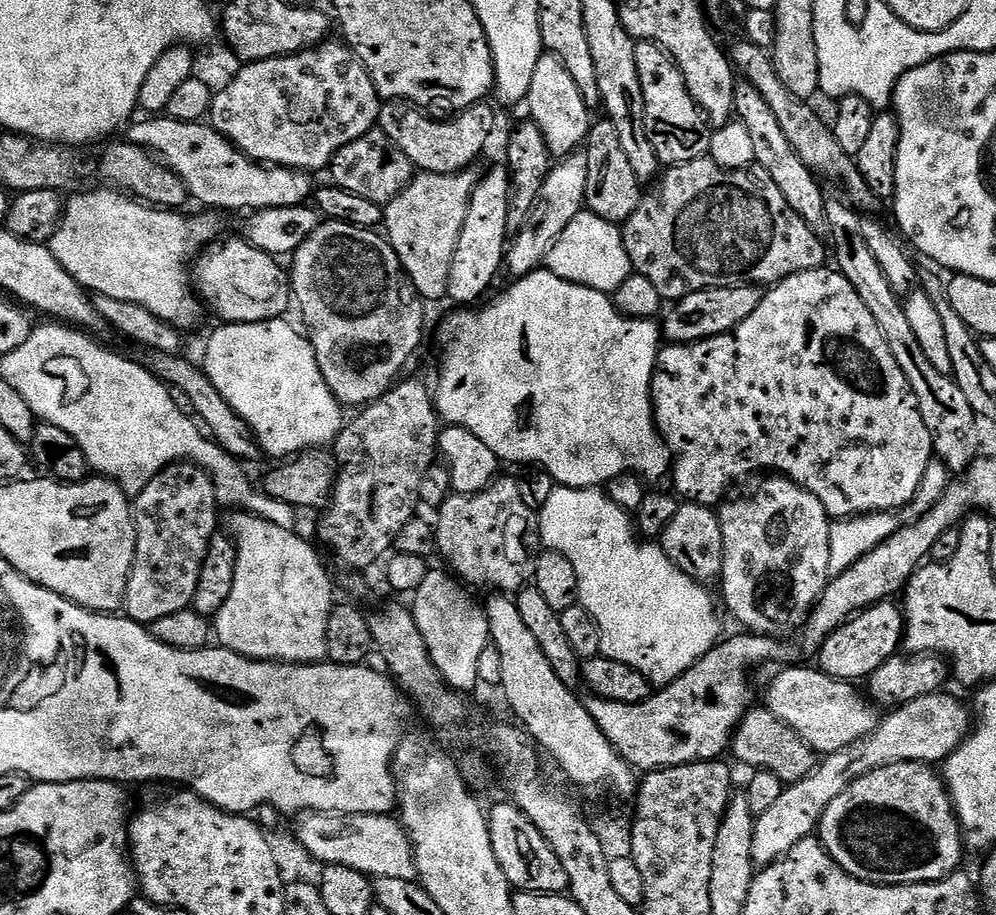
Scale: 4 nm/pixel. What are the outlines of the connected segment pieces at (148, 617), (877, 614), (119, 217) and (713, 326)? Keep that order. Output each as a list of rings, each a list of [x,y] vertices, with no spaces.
[[[179,462],[161,470],[134,500],[136,517],[136,557],[124,595],[123,611],[129,620],[151,626],[158,618],[178,614],[178,610],[189,607],[198,590],[198,574],[202,574],[202,562],[208,553],[208,543],[217,535],[216,528],[216,482],[205,468],[196,464]]]
[[[879,602],[856,613],[818,650],[818,667],[836,680],[864,682],[872,672],[901,651],[904,639],[904,613],[899,603]]]
[[[99,187],[93,192],[80,192],[67,201],[64,218],[50,241],[54,258],[58,258],[64,269],[89,293],[122,298],[122,302],[138,302],[138,306],[146,306],[152,314],[158,314],[158,318],[181,330],[194,327],[203,318],[206,308],[194,291],[190,265],[221,235],[221,217],[216,214],[183,216],[183,211],[154,208],[123,190]]]
[[[734,284],[727,288],[698,288],[689,291],[675,301],[672,313],[662,320],[662,336],[674,344],[692,344],[695,340],[705,340],[720,336],[739,326],[760,305],[761,289],[755,284]]]

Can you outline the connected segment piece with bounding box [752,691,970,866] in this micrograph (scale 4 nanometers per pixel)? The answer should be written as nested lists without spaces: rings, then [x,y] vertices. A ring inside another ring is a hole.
[[[943,691],[932,692],[929,696],[914,698],[910,702],[893,707],[889,711],[892,713],[889,716],[885,715],[873,732],[866,734],[861,740],[856,740],[842,750],[827,753],[812,769],[809,776],[796,781],[794,784],[787,785],[782,798],[778,798],[778,802],[774,802],[774,806],[770,806],[770,810],[766,810],[756,817],[752,861],[758,866],[772,864],[773,861],[785,856],[802,838],[813,835],[817,831],[826,806],[830,806],[830,802],[834,798],[838,798],[838,794],[842,794],[842,790],[846,790],[846,786],[850,786],[856,779],[866,775],[870,770],[898,762],[914,762],[915,764],[936,766],[947,760],[951,752],[963,742],[964,737],[970,731],[970,712],[969,709],[968,712],[964,709],[962,701],[944,695]]]

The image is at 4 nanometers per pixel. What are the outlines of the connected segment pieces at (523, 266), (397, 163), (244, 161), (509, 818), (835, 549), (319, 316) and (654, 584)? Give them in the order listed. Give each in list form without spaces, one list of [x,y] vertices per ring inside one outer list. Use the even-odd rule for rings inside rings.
[[[577,150],[553,163],[542,190],[538,190],[538,198],[534,202],[524,227],[511,237],[506,249],[506,272],[509,272],[509,277],[528,276],[547,261],[548,252],[554,246],[554,242],[558,242],[562,230],[566,230],[566,226],[574,222],[576,215],[585,211],[587,177],[587,151]]]
[[[373,130],[362,138],[342,146],[338,154],[332,156],[330,173],[331,183],[342,190],[350,190],[352,194],[362,194],[362,198],[370,198],[370,202],[378,202],[386,206],[414,179],[414,169],[410,158],[402,154],[396,143],[389,140],[383,132]]]
[[[167,118],[144,119],[148,120],[137,119],[127,129],[127,143],[137,144],[155,153],[184,180],[189,197],[205,204],[208,207],[205,209],[219,210],[221,213],[251,213],[261,208],[304,206],[313,195],[314,183],[307,171],[269,166],[252,160],[246,153],[238,151],[211,123],[187,124]]]
[[[511,802],[496,804],[487,813],[490,842],[494,846],[494,854],[498,858],[498,866],[502,866],[502,874],[506,874],[509,885],[522,892],[568,892],[568,879],[562,862],[554,854],[552,847],[542,838],[538,826],[526,818],[522,809]]]
[[[933,462],[929,464],[912,503],[907,504],[904,508],[897,508],[890,512],[868,512],[865,516],[837,519],[830,530],[830,573],[839,574],[850,570],[850,566],[854,566],[854,562],[858,562],[858,558],[870,554],[870,550],[874,550],[874,546],[886,542],[886,538],[890,538],[890,534],[914,523],[918,518],[922,518],[922,514],[929,512],[938,502],[938,498],[942,498],[949,483],[948,467],[942,463]]]
[[[325,219],[314,230],[314,234],[310,234],[310,238],[306,238],[306,242],[302,242],[302,246],[291,253],[290,260],[294,304],[297,309],[300,307],[300,312],[304,315],[303,327],[318,358],[318,370],[322,370],[322,378],[326,378],[326,386],[330,386],[334,398],[345,409],[360,410],[375,404],[393,387],[400,363],[407,356],[415,354],[416,347],[426,332],[426,316],[416,316],[416,328],[412,328],[412,332],[404,332],[404,320],[408,320],[408,312],[412,312],[412,302],[406,303],[404,300],[404,267],[400,265],[392,243],[371,228]],[[352,344],[388,344],[388,356],[369,363],[372,364],[369,368],[356,368],[357,361],[348,353]]]
[[[557,486],[554,490],[554,494],[550,494],[550,498],[546,498],[544,505],[539,508],[538,519],[540,521],[540,538],[543,547],[554,552],[566,554],[566,558],[570,558],[575,572],[578,573],[578,594],[580,595],[578,603],[586,610],[590,610],[590,614],[594,614],[594,622],[598,622],[600,633],[602,634],[602,646],[600,647],[601,656],[605,656],[608,660],[626,662],[626,666],[630,666],[634,670],[641,672],[653,686],[667,686],[673,684],[679,676],[683,676],[686,670],[693,668],[711,648],[716,647],[718,641],[721,639],[720,616],[716,613],[716,604],[718,608],[717,597],[715,600],[715,598],[704,589],[707,587],[705,587],[701,581],[690,578],[690,574],[683,572],[683,570],[664,553],[664,549],[659,543],[644,542],[648,544],[640,544],[641,537],[638,535],[638,528],[634,523],[633,517],[625,508],[618,506],[618,502],[614,502],[607,491],[601,490],[600,488],[565,488],[563,486]]]

